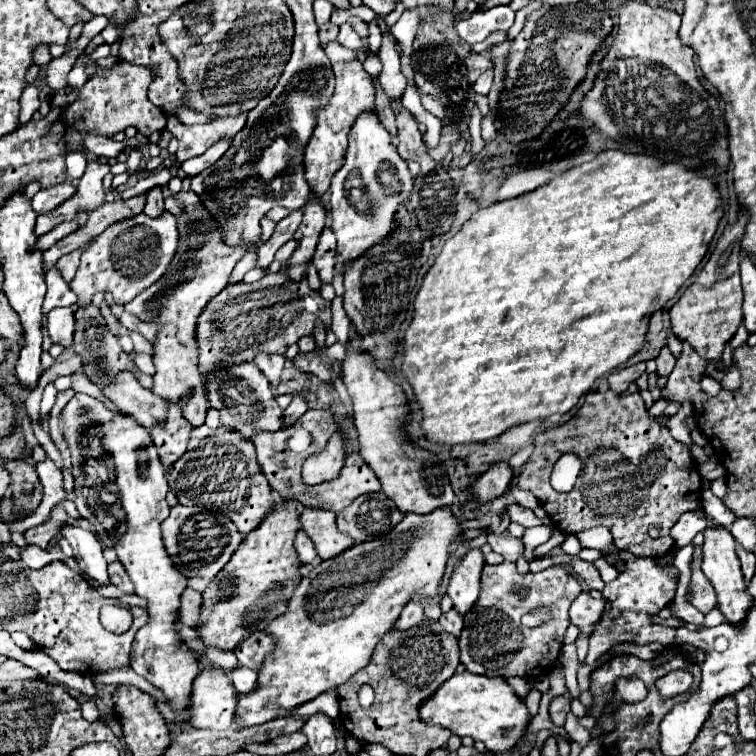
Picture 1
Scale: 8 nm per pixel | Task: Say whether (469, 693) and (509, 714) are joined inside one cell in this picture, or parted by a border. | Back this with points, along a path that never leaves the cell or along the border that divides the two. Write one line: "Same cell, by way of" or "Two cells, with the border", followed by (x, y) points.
Same cell, by way of (504, 709)

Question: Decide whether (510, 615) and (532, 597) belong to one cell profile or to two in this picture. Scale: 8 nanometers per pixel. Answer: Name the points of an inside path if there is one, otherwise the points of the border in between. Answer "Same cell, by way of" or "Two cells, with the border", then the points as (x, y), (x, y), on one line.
Same cell, by way of (522, 609)

